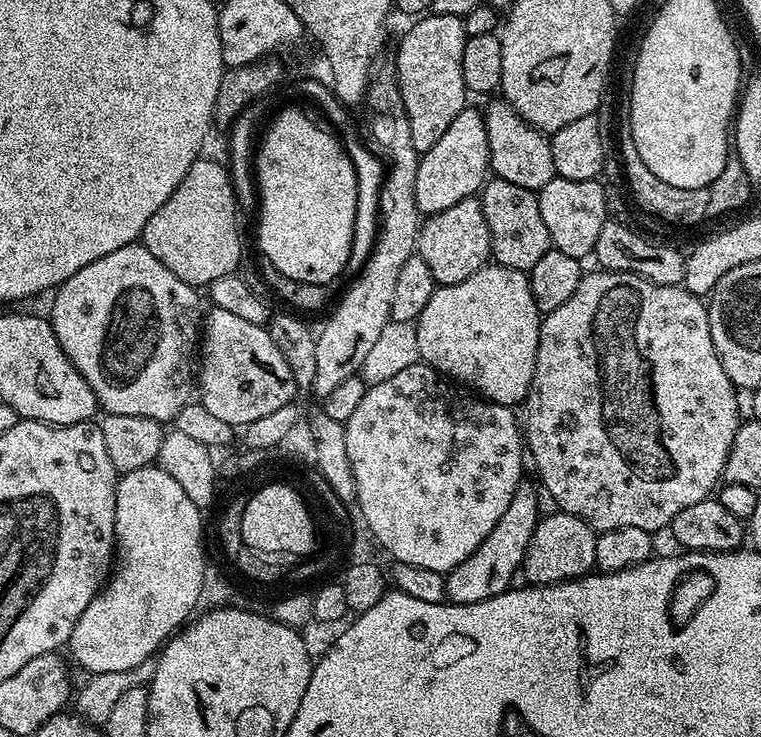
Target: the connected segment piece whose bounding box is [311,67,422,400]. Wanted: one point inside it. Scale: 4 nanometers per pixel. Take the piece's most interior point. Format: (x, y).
(341, 347)

